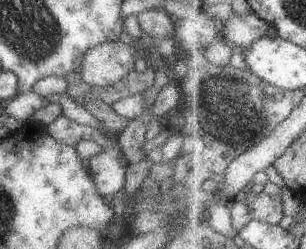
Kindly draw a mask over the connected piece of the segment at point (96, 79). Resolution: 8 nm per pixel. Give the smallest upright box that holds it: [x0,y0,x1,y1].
[77,39,135,88]

